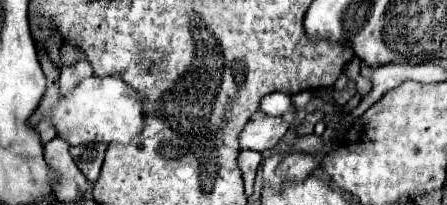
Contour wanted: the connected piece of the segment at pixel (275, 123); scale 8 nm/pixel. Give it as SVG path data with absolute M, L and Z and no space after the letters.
M253 116L245 124L243 132L239 134L239 152L271 150L281 140L281 136L287 132L287 128L291 126L293 120L295 120L295 116L287 116L287 120L271 118L271 116L257 116L257 118Z

